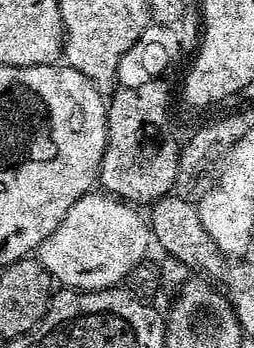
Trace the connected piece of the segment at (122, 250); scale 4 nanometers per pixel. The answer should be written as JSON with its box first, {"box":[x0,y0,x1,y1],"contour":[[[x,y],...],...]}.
{"box":[36,190,152,292],"contour":[[[91,190],[80,197],[64,214],[60,226],[48,234],[48,238],[36,250],[37,259],[42,261],[48,274],[55,281],[58,280],[63,289],[77,290],[80,292],[98,292],[102,288],[112,288],[121,285],[126,276],[141,260],[147,259],[150,246],[152,247],[151,229],[148,220],[142,216],[135,205],[119,200],[117,196],[107,194],[102,190]]]}

